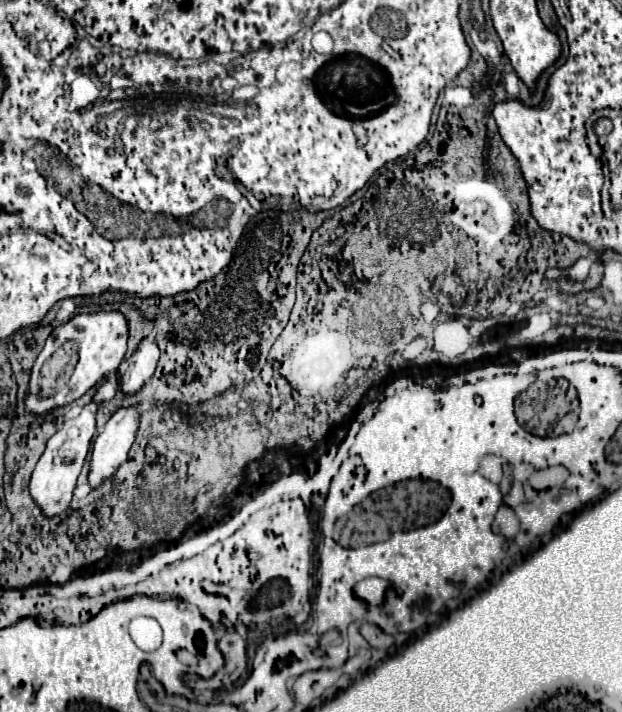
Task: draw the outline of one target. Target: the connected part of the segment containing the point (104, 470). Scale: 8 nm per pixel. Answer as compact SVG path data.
M122 408L106 422L104 430L96 436L88 470L90 490L98 490L106 480L110 480L126 460L128 450L134 442L134 434L138 430L138 416L138 408Z

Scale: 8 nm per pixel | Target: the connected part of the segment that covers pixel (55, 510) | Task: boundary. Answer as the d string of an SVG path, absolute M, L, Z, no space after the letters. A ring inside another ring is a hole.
M112 372L112 374L108 374L106 382L98 388L94 402L84 406L82 414L78 418L66 420L64 426L48 440L48 446L46 446L42 458L38 460L38 464L32 472L32 480L30 480L30 496L34 498L36 506L40 506L42 516L56 518L68 510L70 500L72 500L72 490L76 486L76 478L82 470L82 464L84 464L88 448L90 448L90 440L96 432L96 408L98 408L96 400L100 400L100 402L110 400L116 394L116 390L118 390L118 374Z

